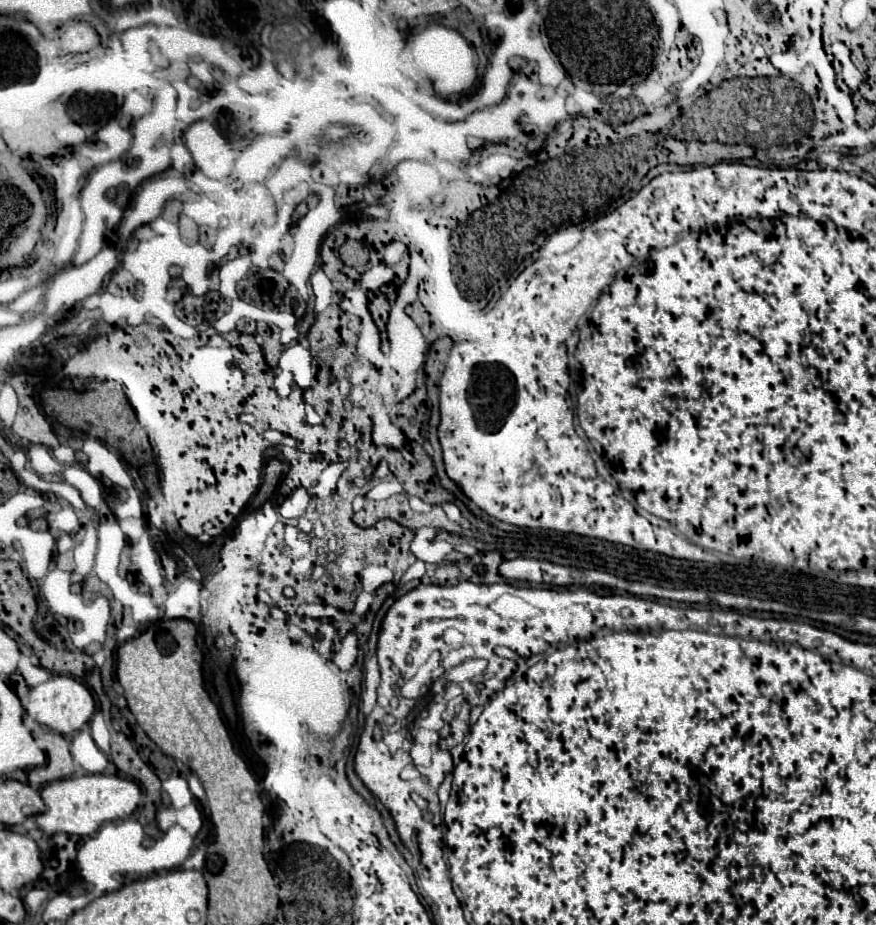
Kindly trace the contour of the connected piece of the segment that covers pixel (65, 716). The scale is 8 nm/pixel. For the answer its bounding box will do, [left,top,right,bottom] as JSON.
[27,675,95,733]

